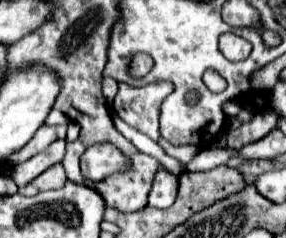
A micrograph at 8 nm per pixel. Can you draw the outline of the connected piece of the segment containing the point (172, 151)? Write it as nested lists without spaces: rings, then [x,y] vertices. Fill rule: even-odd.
[[[160,138],[158,144],[164,149],[164,151],[172,157],[179,159],[182,163],[188,163],[199,152],[193,145],[183,145],[175,147],[167,142],[164,138]]]

